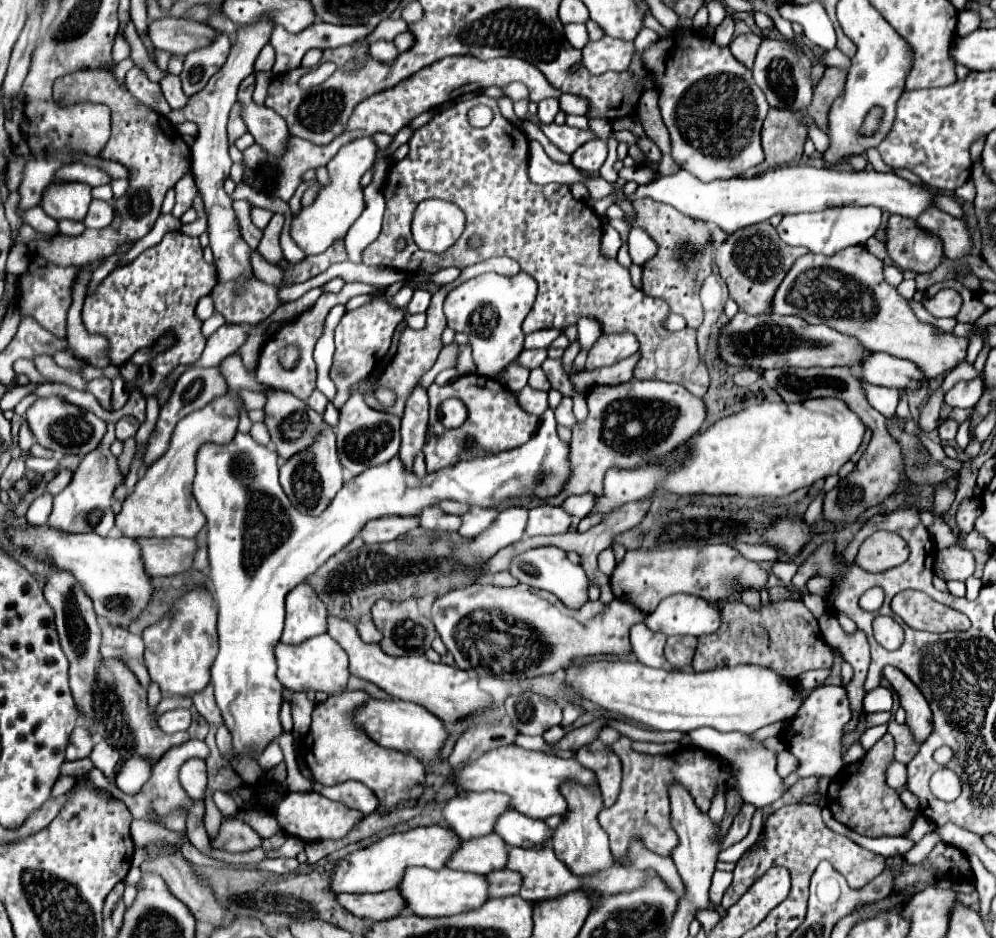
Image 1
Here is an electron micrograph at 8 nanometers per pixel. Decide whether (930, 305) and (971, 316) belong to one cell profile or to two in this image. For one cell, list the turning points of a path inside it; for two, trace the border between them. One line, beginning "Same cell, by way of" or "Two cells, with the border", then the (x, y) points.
Two cells, with the border (927, 297), (933, 298), (941, 289), (953, 288), (956, 290), (962, 297), (962, 307), (955, 318)

